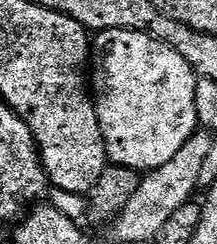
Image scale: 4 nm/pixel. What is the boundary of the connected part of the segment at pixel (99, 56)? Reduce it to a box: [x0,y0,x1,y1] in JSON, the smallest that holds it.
[89,29,200,173]

